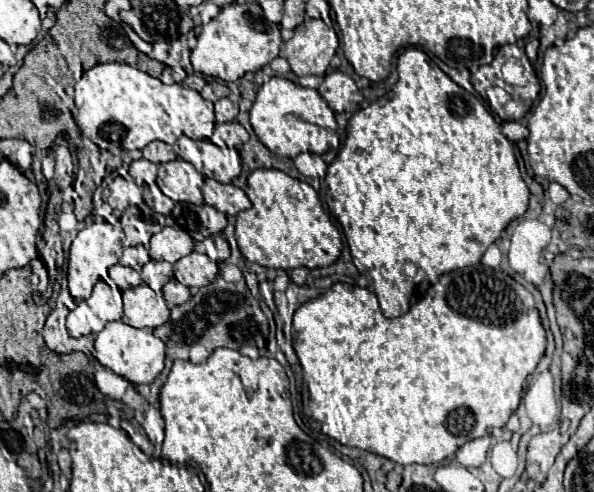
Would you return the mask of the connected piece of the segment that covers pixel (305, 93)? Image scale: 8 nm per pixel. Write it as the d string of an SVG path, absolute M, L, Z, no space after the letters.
M273 76L257 92L257 100L251 108L251 126L257 138L277 156L295 158L303 152L323 154L329 150L329 136L335 134L337 122L333 110L319 96L317 90L303 88L285 78Z

